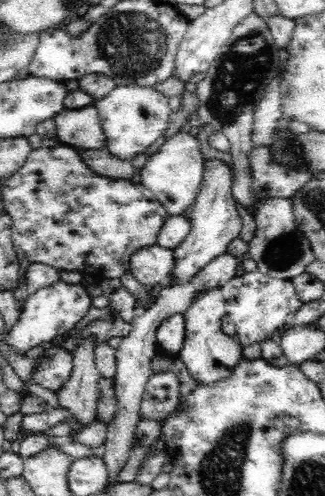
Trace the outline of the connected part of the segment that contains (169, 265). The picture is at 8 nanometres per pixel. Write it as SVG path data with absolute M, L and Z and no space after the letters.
M158 244L138 248L130 256L131 273L147 287L160 284L168 287L174 278L174 249Z

